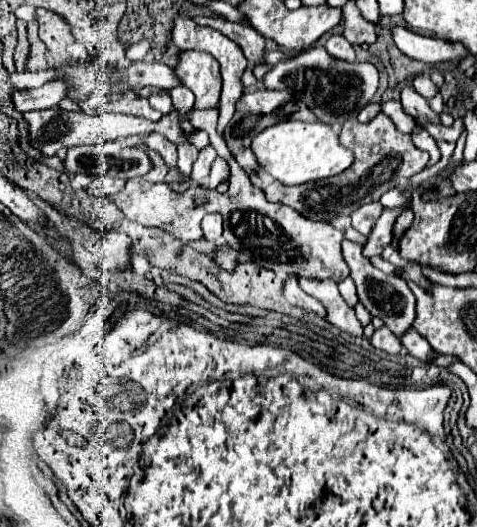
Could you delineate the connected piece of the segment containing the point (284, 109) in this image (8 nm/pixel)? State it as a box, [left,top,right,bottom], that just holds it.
[224,89,316,175]

